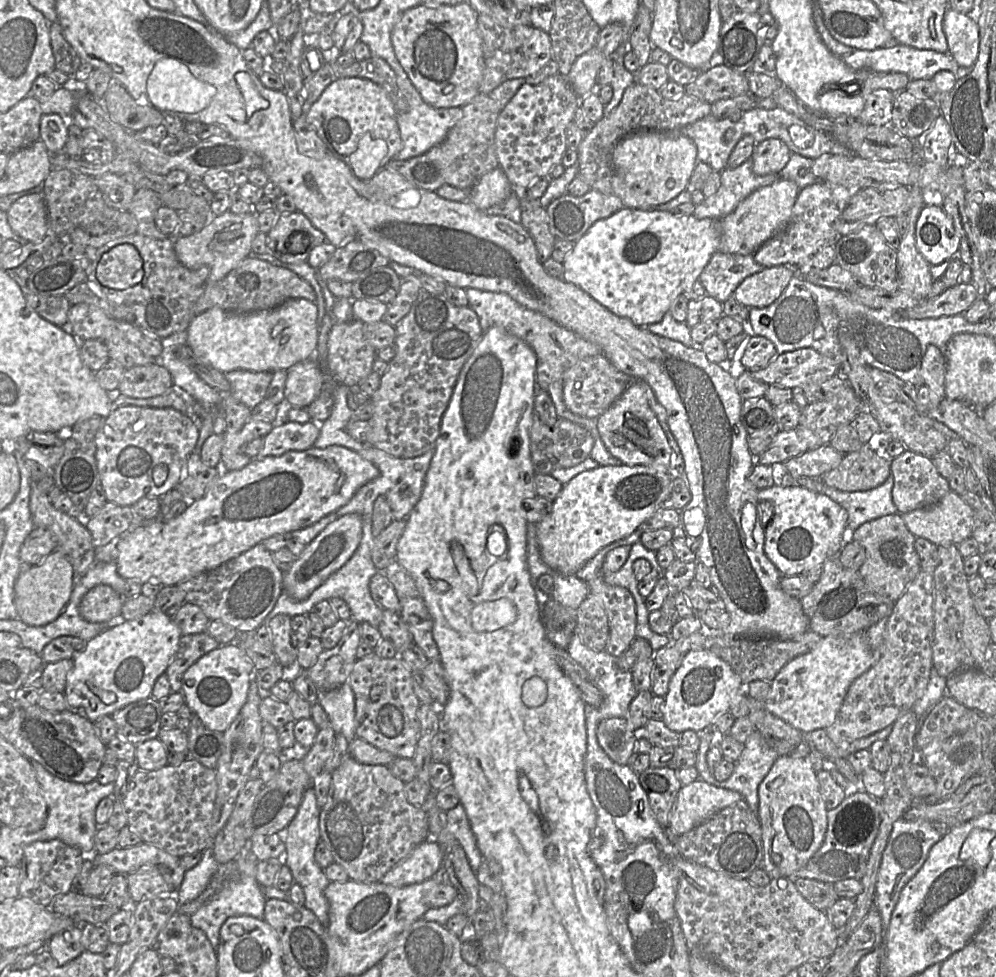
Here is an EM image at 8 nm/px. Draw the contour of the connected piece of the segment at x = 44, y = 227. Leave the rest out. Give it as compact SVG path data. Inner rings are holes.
M29 194L13 202L7 212L7 220L21 238L31 243L41 242L49 234L43 194Z

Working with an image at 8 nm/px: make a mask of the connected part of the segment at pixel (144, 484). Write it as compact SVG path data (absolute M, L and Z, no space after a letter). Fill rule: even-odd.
M123 406L114 409L95 436L99 485L106 499L131 507L141 498L159 498L176 488L199 438L196 419L172 408Z

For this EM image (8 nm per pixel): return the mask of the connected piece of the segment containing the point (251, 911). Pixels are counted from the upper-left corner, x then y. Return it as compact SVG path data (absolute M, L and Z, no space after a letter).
M245 850L233 862L236 862L237 877L229 881L206 904L190 916L192 926L202 930L216 950L219 944L221 926L228 918L246 915L264 919L264 907L267 898L256 879L256 863L258 861L249 851Z

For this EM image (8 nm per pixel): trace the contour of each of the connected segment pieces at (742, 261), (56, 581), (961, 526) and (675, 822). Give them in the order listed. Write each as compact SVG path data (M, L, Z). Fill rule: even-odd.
M716 252L700 274L699 281L707 295L723 303L733 295L746 277L763 269L764 267L754 260L753 254Z
M55 549L38 565L22 565L14 585L18 618L30 626L43 626L54 621L69 601L73 586L74 569L61 549Z
M949 491L939 502L902 514L908 530L935 545L956 544L971 537L974 510L960 495Z
M697 779L680 789L670 815L670 826L679 836L683 835L739 800L743 800L739 792Z

